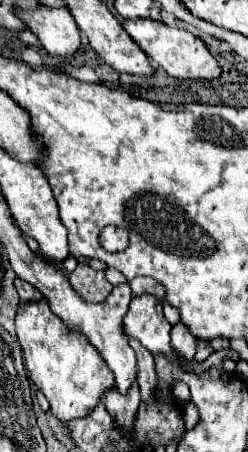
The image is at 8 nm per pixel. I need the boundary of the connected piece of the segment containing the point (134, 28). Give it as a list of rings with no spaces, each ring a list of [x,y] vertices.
[[[124,21],[124,29],[140,45],[140,49],[152,59],[152,63],[162,67],[170,77],[212,81],[218,79],[222,73],[220,65],[210,55],[206,45],[184,29],[178,29],[174,25],[164,25],[158,21]]]

